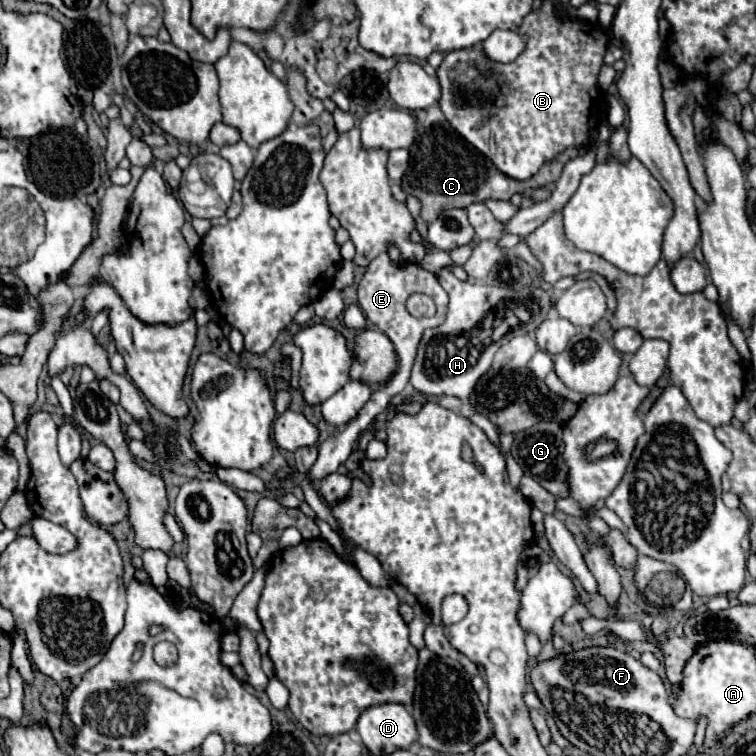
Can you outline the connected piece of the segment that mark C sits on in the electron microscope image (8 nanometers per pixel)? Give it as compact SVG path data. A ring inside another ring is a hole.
M448 122L434 124L418 136L414 146L410 148L410 168L402 178L404 192L420 198L422 218L426 222L436 220L440 212L450 208L468 208L470 204L486 200L510 200L514 194L524 194L534 188L546 186L548 182L556 182L564 164L578 156L576 148L566 148L558 158L546 162L530 180L518 182L504 176L496 166L492 166L492 162L482 152L468 144L460 134L446 134L446 124Z

